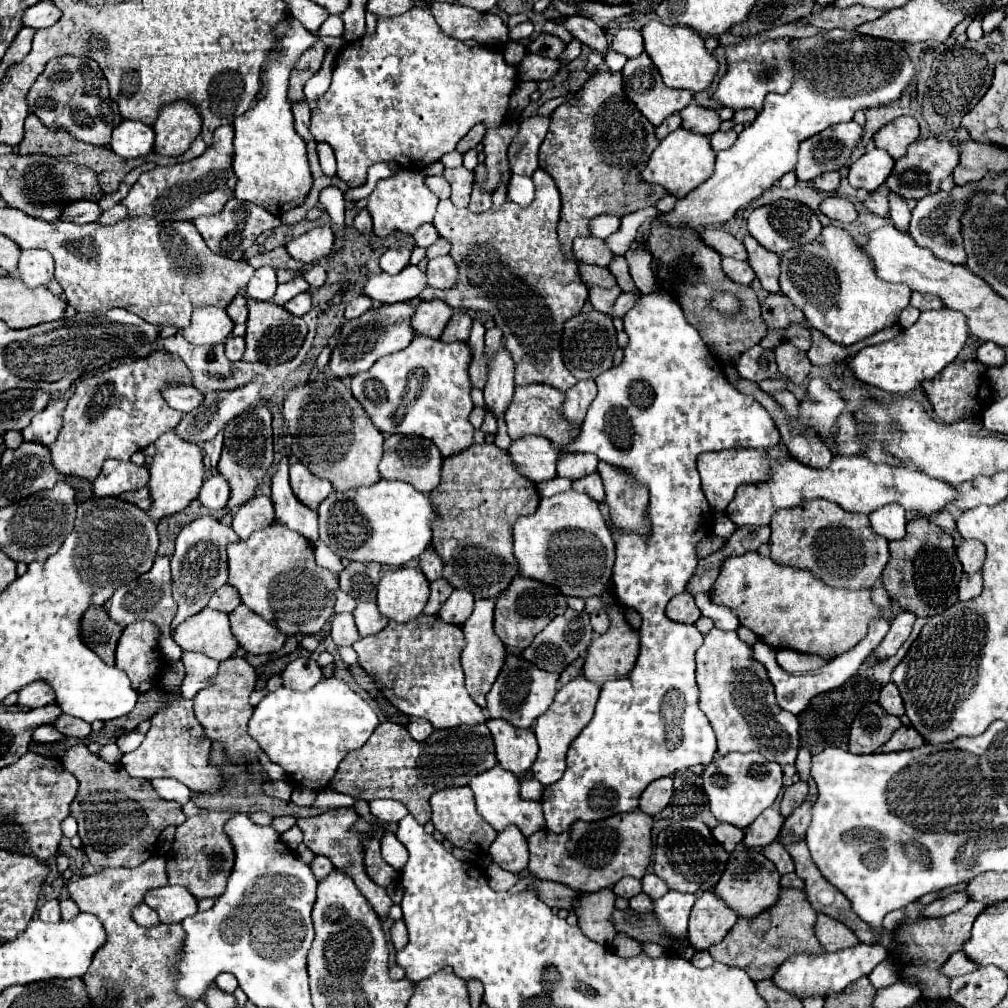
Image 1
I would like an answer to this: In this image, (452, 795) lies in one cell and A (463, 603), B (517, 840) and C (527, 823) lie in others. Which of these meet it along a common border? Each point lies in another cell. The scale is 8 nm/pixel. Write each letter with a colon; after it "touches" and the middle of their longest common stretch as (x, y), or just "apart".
A: apart
B: touches (492, 844)
C: touches (479, 813)

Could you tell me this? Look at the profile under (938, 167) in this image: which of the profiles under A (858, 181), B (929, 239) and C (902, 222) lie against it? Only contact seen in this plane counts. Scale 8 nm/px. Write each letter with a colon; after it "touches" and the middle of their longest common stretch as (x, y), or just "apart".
A: touches (889, 174)
B: touches (929, 194)
C: touches (898, 195)

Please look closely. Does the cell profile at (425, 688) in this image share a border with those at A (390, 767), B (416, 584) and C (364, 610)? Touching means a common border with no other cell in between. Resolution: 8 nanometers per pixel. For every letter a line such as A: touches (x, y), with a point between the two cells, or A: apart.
A: touches (460, 725)
B: touches (407, 622)
C: touches (377, 632)

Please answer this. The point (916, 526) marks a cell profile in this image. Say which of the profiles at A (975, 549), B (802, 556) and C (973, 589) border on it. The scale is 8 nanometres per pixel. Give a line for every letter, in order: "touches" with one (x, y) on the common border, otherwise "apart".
A: touches (959, 560)
B: touches (887, 560)
C: touches (957, 587)

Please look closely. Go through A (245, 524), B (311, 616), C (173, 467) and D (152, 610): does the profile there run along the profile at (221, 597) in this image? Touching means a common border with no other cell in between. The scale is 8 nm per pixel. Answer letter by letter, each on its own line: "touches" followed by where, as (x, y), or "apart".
A: apart
B: touches (236, 589)
C: apart
D: apart

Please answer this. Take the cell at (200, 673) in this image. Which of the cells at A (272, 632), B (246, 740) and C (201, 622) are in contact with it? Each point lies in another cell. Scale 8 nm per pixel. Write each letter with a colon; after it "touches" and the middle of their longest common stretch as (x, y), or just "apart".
A: apart
B: touches (210, 683)
C: touches (202, 653)

